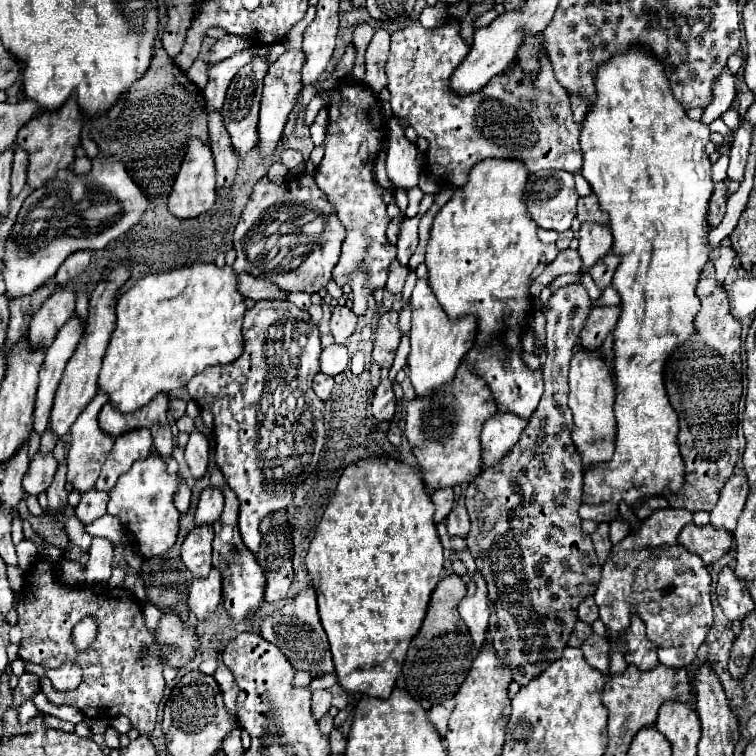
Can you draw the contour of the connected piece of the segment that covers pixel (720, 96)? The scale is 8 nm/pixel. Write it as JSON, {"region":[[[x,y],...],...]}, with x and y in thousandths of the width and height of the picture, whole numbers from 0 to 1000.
{"region":[[[963,89],[955,94],[955,99],[950,102],[947,112],[944,112],[944,131],[942,136],[931,144],[931,152],[929,152],[929,163],[937,163],[939,165],[944,157],[950,157],[958,147],[966,144],[966,136],[974,126],[971,99],[963,94]]]}

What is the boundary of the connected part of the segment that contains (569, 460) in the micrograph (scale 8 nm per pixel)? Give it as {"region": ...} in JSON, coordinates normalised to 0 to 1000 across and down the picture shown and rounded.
{"region":[[[754,374],[749,380],[741,380],[735,385],[730,385],[728,396],[725,396],[725,403],[722,403],[722,480],[717,483],[717,491],[720,491],[720,522],[714,528],[714,536],[712,541],[704,546],[704,554],[698,557],[688,583],[677,591],[677,597],[672,597],[672,602],[651,620],[646,623],[638,623],[619,644],[616,644],[616,673],[619,673],[619,681],[622,681],[622,705],[616,710],[619,716],[619,726],[630,742],[630,750],[632,755],[640,761],[643,771],[646,771],[646,792],[648,792],[648,824],[646,824],[646,845],[651,851],[651,856],[656,858],[656,869],[661,874],[669,877],[669,882],[675,885],[677,890],[677,898],[688,906],[696,906],[704,896],[714,893],[730,874],[741,872],[743,866],[743,858],[749,856],[749,848],[751,848],[751,840],[765,819],[765,800],[772,790],[783,787],[788,782],[788,774],[794,769],[794,747],[791,747],[791,739],[788,739],[788,731],[786,731],[786,724],[783,724],[783,716],[780,716],[780,708],[772,708],[770,700],[767,700],[767,684],[765,684],[765,671],[770,665],[770,631],[772,631],[772,623],[770,623],[770,607],[767,607],[767,599],[762,597],[762,589],[757,583],[757,544],[751,538],[751,483],[754,483],[754,472],[757,472],[757,464],[762,462],[765,456],[765,440],[767,435],[772,433],[772,425],[778,419],[778,411],[783,406],[783,398],[772,382],[772,377],[767,374]]]}

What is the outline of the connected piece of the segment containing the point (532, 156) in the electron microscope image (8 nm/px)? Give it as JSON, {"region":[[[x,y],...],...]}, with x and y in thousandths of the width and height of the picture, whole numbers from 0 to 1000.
{"region":[[[598,25],[585,36],[563,38],[556,28],[545,28],[540,36],[519,44],[516,75],[511,83],[516,139],[524,155],[534,155],[542,168],[550,171],[553,181],[566,187],[563,197],[563,221],[579,234],[585,242],[611,247],[619,239],[619,229],[627,216],[640,210],[685,210],[696,218],[701,229],[717,224],[746,224],[762,229],[770,224],[770,200],[767,200],[767,165],[757,160],[754,128],[751,120],[735,107],[730,86],[720,70],[712,73],[714,94],[704,99],[693,99],[688,86],[680,83],[675,91],[651,102],[646,112],[640,112],[630,123],[606,126],[595,115],[595,102],[603,89],[619,73],[622,60],[608,49],[608,28]]]}

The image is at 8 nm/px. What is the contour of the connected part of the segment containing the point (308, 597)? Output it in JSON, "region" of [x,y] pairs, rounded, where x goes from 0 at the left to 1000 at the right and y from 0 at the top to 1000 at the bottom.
{"region":[[[413,776],[402,779],[386,795],[378,795],[357,816],[349,816],[344,829],[347,829],[344,840],[349,845],[354,845],[360,853],[365,853],[378,866],[378,872],[386,877],[389,885],[405,885],[405,888],[410,888],[413,896],[442,893],[437,851],[423,827],[421,803],[418,803],[418,782]]]}

